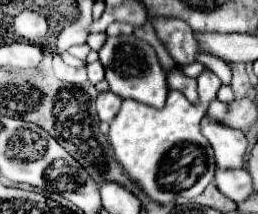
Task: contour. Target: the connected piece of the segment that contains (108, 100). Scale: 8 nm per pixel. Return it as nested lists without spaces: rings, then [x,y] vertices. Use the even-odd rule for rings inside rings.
[[[111,91],[99,93],[99,97],[97,97],[97,115],[99,115],[99,119],[101,121],[111,121],[119,111],[121,101],[123,99],[119,95],[111,93]]]

